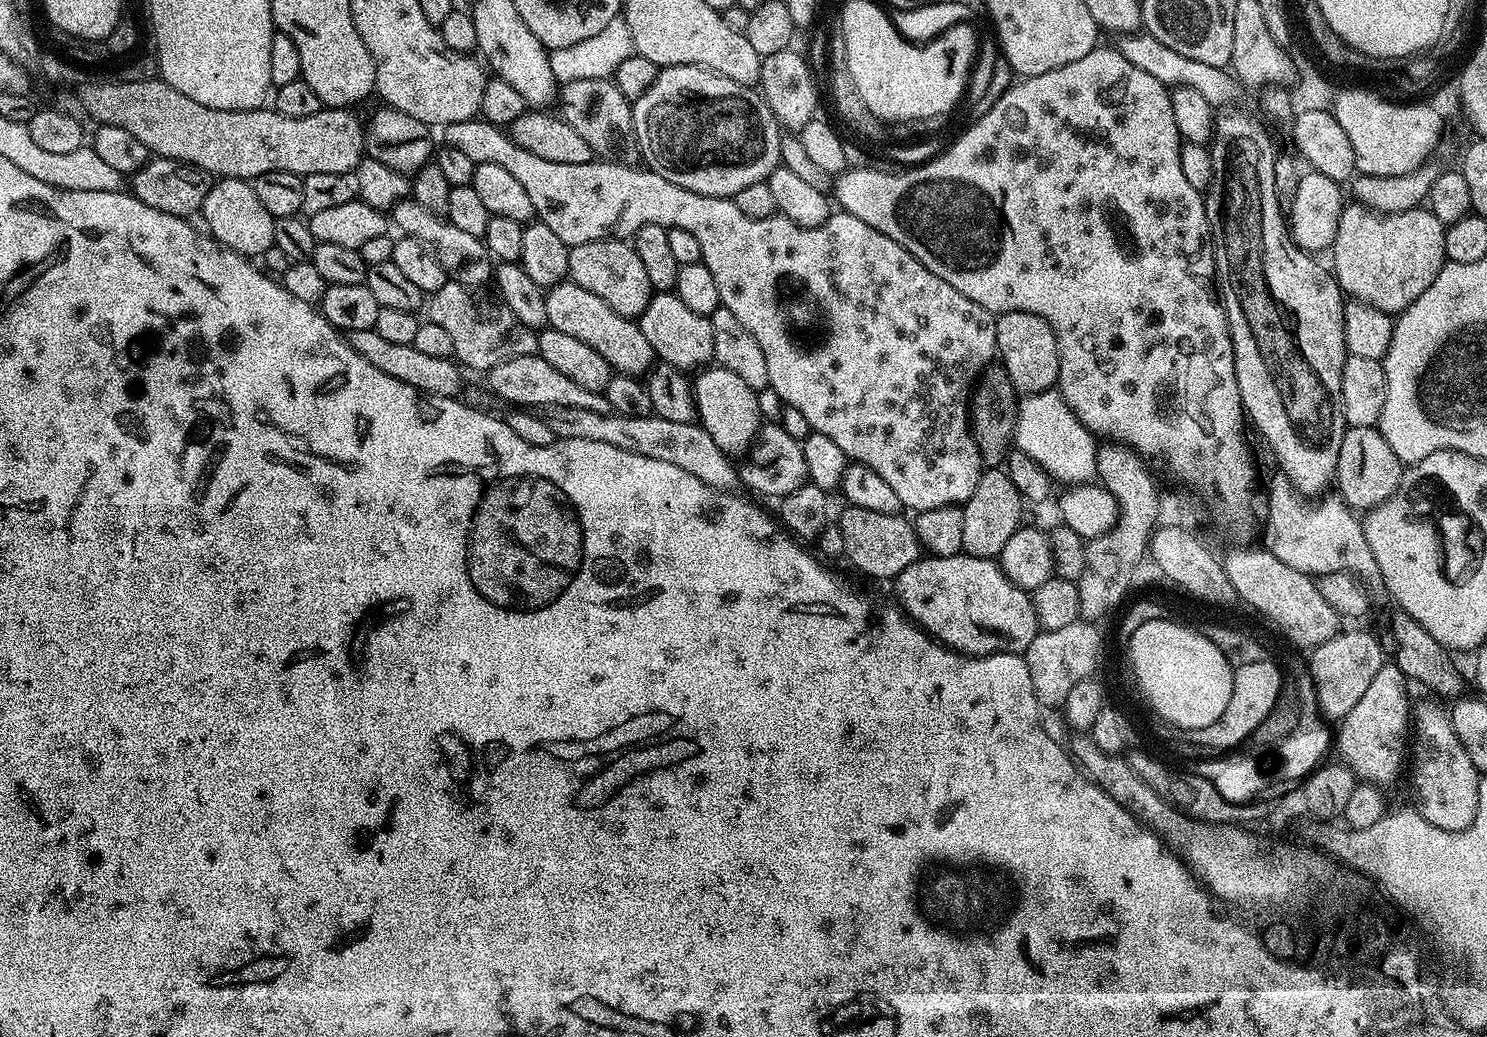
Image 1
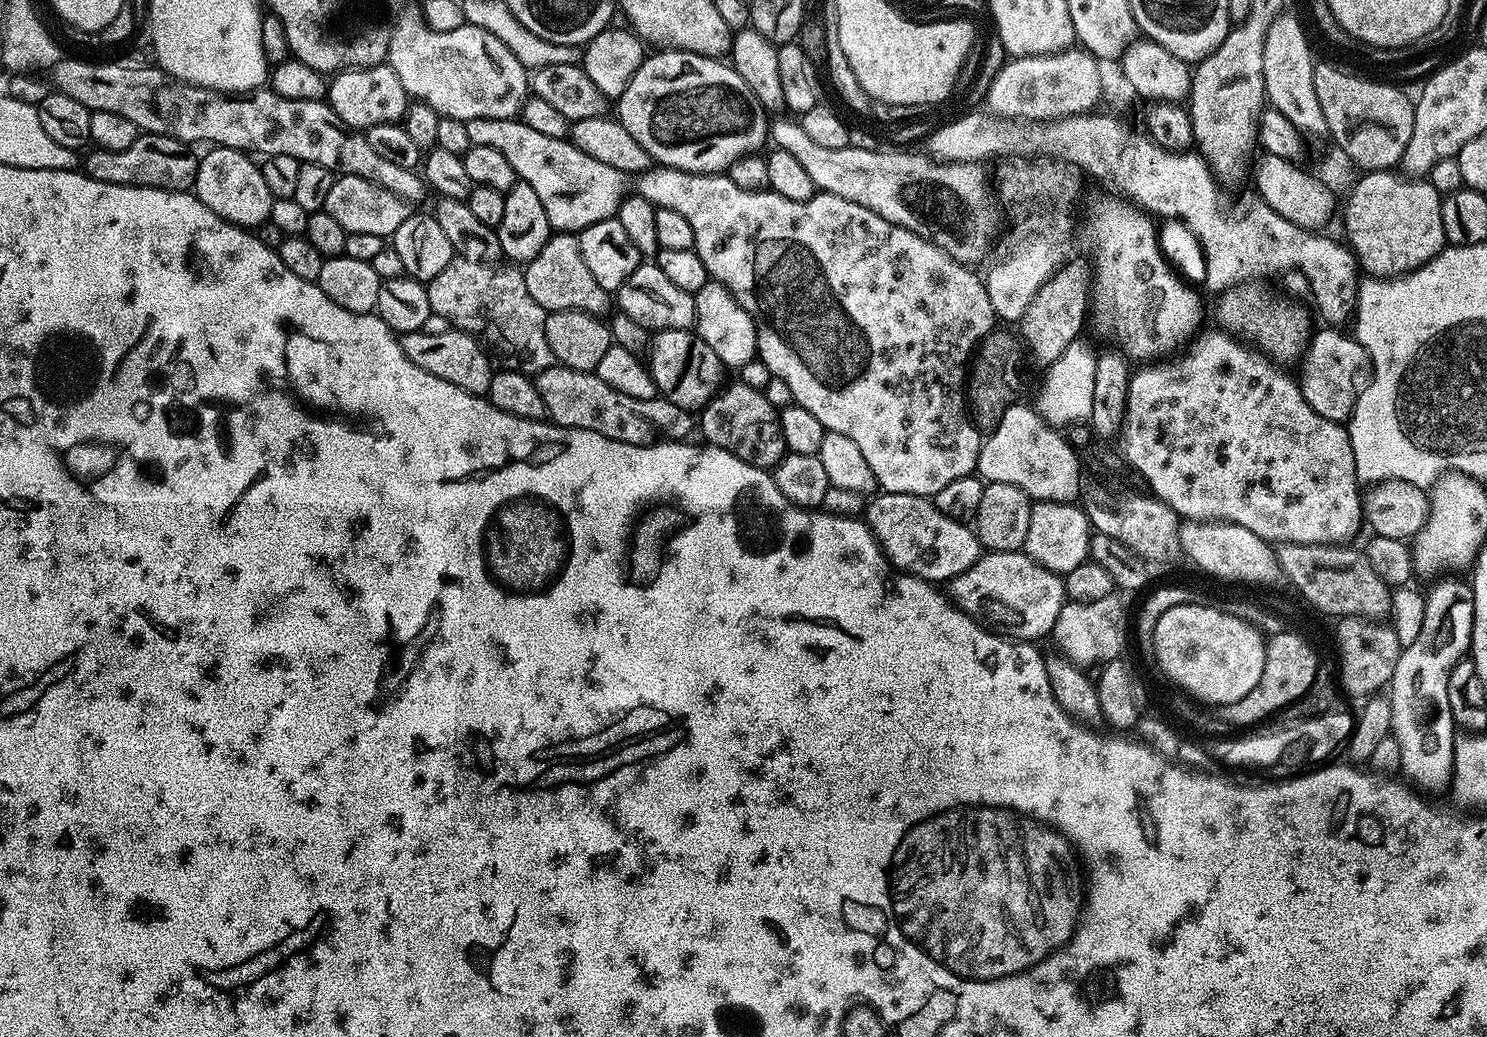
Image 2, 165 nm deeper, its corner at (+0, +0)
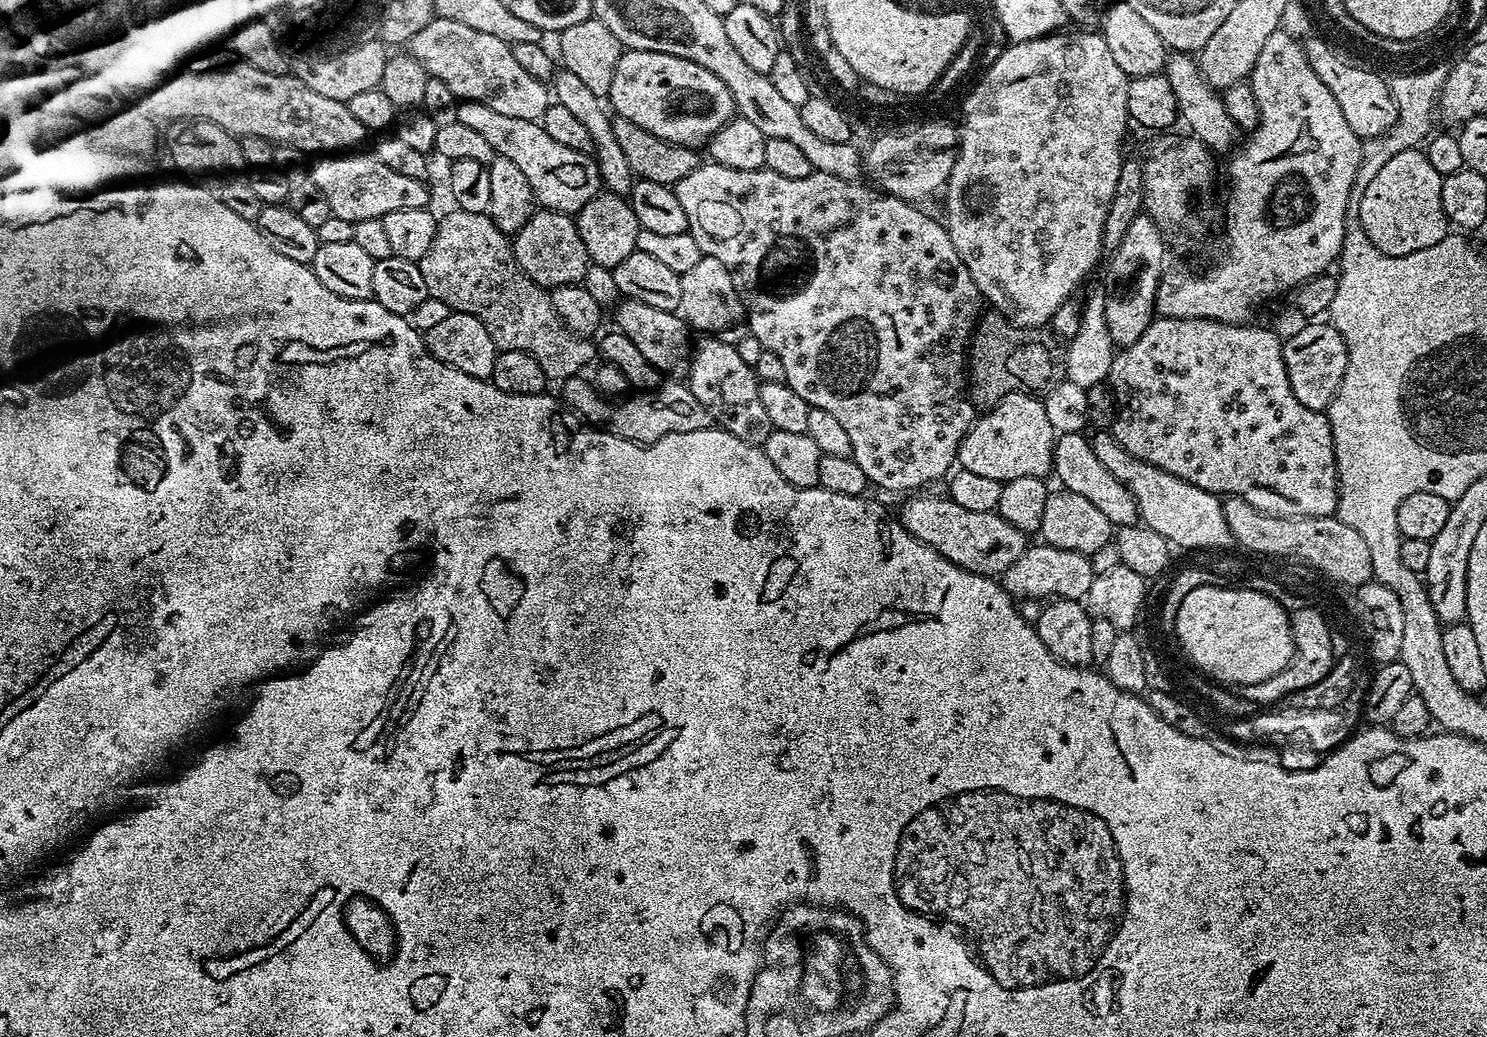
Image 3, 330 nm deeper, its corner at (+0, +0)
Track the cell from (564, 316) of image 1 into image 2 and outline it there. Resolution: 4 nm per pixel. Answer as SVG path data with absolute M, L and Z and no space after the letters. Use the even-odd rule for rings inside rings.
M575 235L549 236L538 258L528 261L523 274L526 290L530 290L530 298L534 298L534 302L538 302L538 306L542 306L547 313L558 310L578 310L590 316L604 318L613 311L613 297L606 290L602 290L602 286L598 286L594 274L590 274L586 262L582 262L580 242Z

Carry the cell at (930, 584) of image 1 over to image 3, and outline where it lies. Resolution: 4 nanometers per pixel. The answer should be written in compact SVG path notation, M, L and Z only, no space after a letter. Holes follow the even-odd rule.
M1043 542L1025 547L1023 554L1002 573L1002 583L1009 596L1024 600L1059 598L1083 601L1090 590L1094 573L1089 557L1074 550L1055 548Z

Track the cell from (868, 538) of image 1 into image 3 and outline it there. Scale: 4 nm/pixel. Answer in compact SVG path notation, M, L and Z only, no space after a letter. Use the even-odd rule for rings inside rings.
M912 494L908 501L900 508L898 519L900 525L914 538L918 538L926 546L938 550L942 558L954 562L971 572L977 572L983 576L999 577L1005 569L1023 554L1026 547L1026 534L1018 530L1018 526L1010 526L997 511L983 512L982 510L966 510L963 506L958 506L958 502L940 496L918 496L922 494Z

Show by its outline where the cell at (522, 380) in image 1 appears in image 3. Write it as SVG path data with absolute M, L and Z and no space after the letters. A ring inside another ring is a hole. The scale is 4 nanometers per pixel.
M583 375L571 376L559 385L558 396L563 407L573 417L581 416L585 425L600 428L618 438L626 438L635 444L653 444L670 434L686 434L690 430L713 427L712 416L706 406L694 398L687 383L662 382L651 390L633 391L633 396L628 396L625 400L607 400L600 396L599 390L590 381L584 379Z

